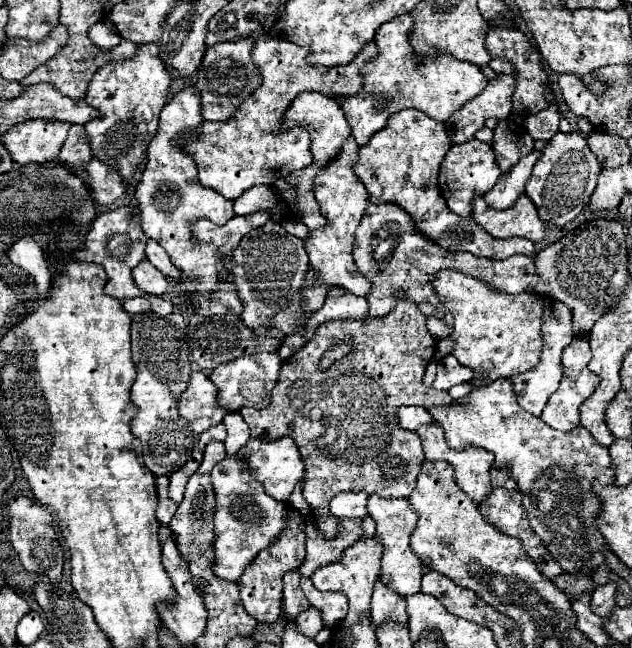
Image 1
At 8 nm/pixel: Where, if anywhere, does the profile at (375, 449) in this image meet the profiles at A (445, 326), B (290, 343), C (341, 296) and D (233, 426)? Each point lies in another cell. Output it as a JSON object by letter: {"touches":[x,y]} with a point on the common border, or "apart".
{"A":{"touches":[429,330]},"B":{"touches":[294,352]},"C":{"touches":[334,320]},"D":{"touches":[246,423]}}

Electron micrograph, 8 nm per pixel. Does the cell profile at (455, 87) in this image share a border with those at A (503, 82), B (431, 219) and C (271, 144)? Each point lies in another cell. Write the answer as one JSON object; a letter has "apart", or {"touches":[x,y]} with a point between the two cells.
{"A":{"touches":[467,101]},"B":{"touches":[396,112]},"C":{"touches":[362,74]}}

